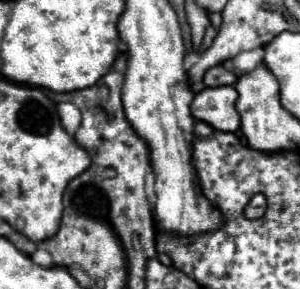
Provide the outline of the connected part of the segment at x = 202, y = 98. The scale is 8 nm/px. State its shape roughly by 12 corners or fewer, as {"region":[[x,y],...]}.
{"region":[[233,86],[195,94],[191,114],[221,132],[239,130]]}

